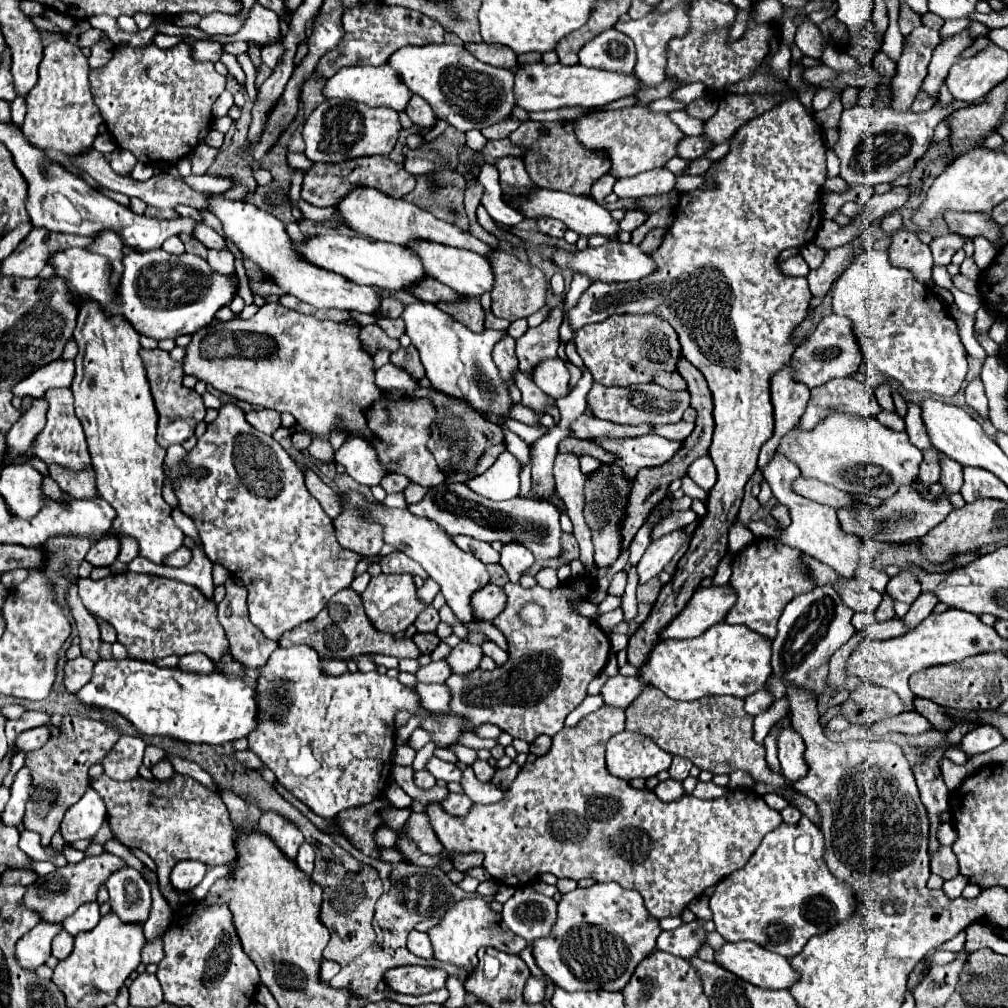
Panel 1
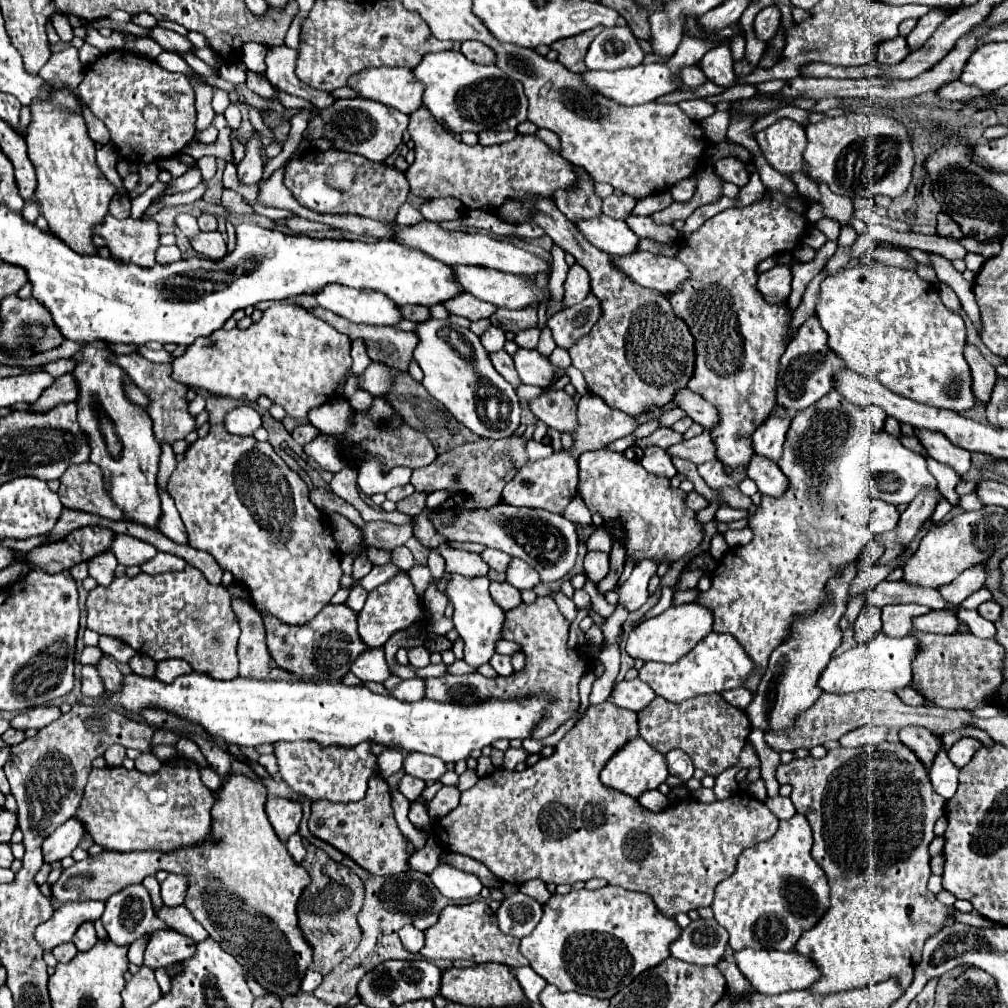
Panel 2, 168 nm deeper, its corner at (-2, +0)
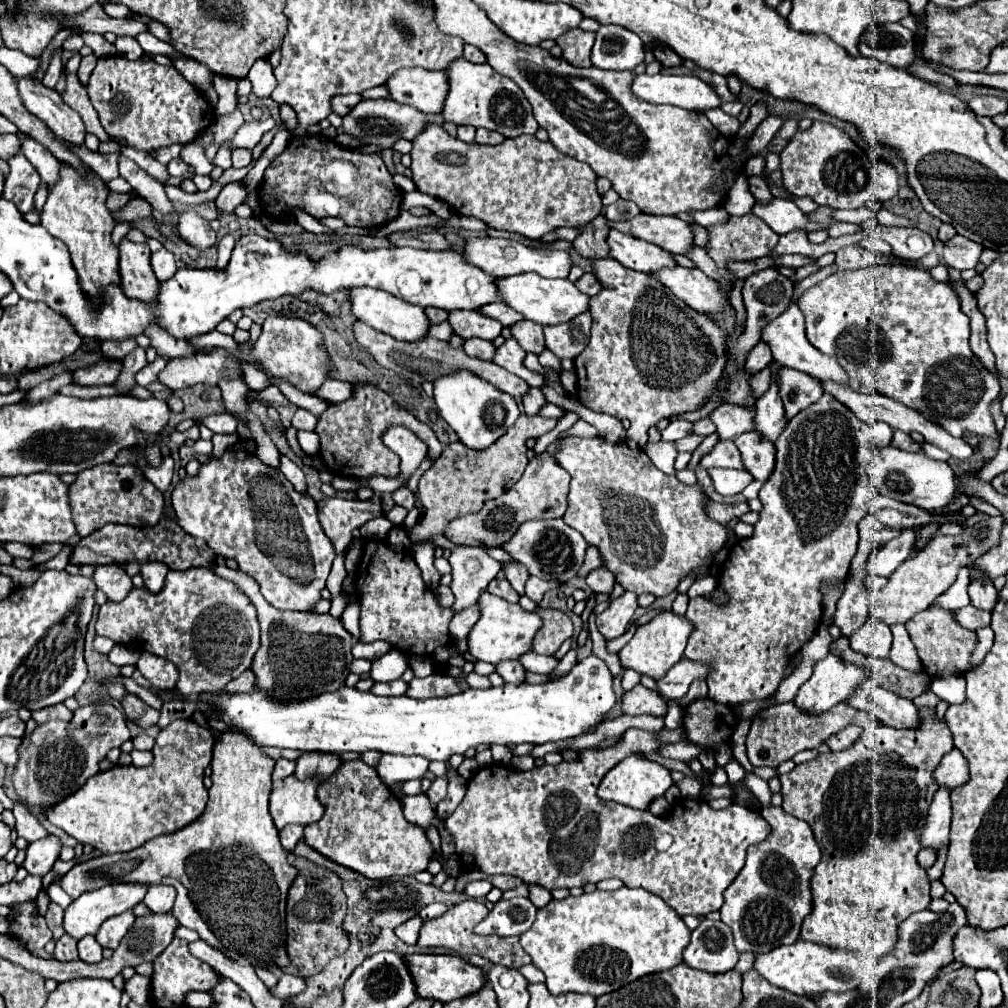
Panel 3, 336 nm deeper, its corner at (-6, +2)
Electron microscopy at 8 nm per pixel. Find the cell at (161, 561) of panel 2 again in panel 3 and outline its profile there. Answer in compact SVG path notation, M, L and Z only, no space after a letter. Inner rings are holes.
M144 563L142 571L140 571L140 575L144 579L144 587L150 593L158 593L158 589L162 589L166 573L168 573L168 569L162 563Z

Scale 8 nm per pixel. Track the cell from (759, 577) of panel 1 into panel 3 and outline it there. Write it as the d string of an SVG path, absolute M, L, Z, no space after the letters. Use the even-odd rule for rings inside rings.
M826 393L806 411L792 417L782 435L774 441L776 467L760 491L760 501L764 505L760 511L760 521L754 525L752 537L740 539L730 549L724 569L718 577L718 585L726 591L730 601L726 605L714 605L708 599L696 597L690 599L684 615L692 623L684 657L710 667L706 677L708 699L722 705L738 705L746 701L762 701L778 689L786 663L816 633L822 621L820 585L824 581L844 579L858 549L858 521L868 509L864 499L852 497L856 491L870 491L870 477L866 463L856 459L856 449L888 447L892 435L894 431L890 425L868 425L858 421L850 409Z

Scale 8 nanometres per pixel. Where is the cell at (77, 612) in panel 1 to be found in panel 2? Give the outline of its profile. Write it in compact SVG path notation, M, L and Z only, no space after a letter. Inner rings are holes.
M102 655L100 661L98 661L98 665L96 665L96 669L98 669L98 673L100 673L102 681L104 681L104 687L106 687L108 691L110 691L110 687L118 687L120 679L122 679L122 673L116 669L116 665L112 663L110 657Z

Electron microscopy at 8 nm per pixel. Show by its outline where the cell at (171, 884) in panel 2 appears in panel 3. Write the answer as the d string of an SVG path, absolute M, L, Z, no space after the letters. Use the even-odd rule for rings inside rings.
M152 885L144 897L144 905L152 911L152 913L168 913L174 905L176 899L176 891L174 887L168 885Z

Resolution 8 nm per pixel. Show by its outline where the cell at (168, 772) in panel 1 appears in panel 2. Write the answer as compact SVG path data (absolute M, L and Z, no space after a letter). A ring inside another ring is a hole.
M146 753L136 759L136 769L142 771L142 773L150 773L150 775L152 775L152 773L158 773L162 765L164 765L164 763L162 763L158 757L146 755Z

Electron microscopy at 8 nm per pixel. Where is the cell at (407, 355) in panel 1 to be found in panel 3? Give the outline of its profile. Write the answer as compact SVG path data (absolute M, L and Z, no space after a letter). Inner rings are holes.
M328 379L322 383L322 387L314 395L328 403L340 403L340 401L346 401L346 397L350 397L350 393L352 393L352 385L348 381Z

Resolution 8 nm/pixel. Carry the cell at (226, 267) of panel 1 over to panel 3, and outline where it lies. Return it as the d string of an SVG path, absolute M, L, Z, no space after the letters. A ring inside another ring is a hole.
M196 211L178 213L178 229L194 249L204 251L216 245L216 233L210 229L208 221L202 219Z

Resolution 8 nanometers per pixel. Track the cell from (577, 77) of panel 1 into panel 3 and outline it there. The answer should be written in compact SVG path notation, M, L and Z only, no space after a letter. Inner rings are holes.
M636 75L632 91L648 103L678 105L688 111L704 113L708 109L720 107L720 97L716 91L702 83L694 75Z

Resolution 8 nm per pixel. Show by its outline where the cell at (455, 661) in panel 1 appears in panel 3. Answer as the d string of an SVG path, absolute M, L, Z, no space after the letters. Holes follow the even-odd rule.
M488 591L482 593L478 607L482 615L468 633L468 649L478 661L496 665L504 659L520 659L524 653L532 651L532 639L542 627L542 617L536 611L528 613L520 605L512 605L508 601L502 601L500 597L492 597Z

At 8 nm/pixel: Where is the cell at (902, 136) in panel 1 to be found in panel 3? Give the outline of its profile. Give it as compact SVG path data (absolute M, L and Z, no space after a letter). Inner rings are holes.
M814 123L810 129L796 133L788 141L784 151L780 153L780 173L784 189L788 193L792 193L794 197L810 197L816 205L826 205L832 209L858 209L870 199L876 199L880 203L892 199L898 191L898 179L900 179L900 175L888 163L878 161L872 165L864 149L858 149L846 133L828 123Z

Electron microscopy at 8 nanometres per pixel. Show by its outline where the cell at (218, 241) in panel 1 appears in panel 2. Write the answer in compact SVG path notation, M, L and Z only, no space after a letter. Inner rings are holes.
M178 215L178 217L176 217L176 225L178 225L180 231L182 231L186 237L190 237L190 239L202 233L200 227L198 227L198 223L196 223L196 217L192 217L192 215Z

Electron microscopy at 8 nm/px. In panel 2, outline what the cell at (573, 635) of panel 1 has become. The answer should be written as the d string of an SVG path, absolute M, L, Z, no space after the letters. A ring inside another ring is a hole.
M538 597L534 603L520 603L510 609L504 619L502 637L516 641L524 655L526 665L522 671L516 671L508 677L484 677L478 671L468 675L442 675L426 679L426 697L440 703L458 703L458 705L476 705L488 699L520 699L528 695L550 695L548 707L540 721L536 723L532 737L546 739L552 735L580 705L578 683L592 669L592 657L586 647L568 647L568 623L558 611L558 605L552 597Z

